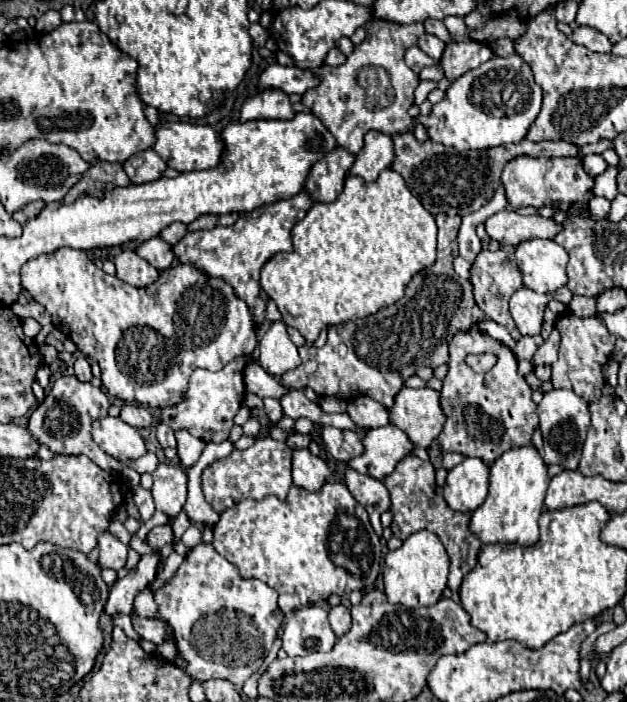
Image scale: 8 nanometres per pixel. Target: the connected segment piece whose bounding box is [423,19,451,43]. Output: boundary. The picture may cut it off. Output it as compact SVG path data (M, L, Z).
M427 19L425 23L425 31L427 33L431 33L431 35L437 35L441 41L445 41L445 43L449 43L451 41L451 33L447 31L447 27L443 25L443 21L437 21L437 19Z

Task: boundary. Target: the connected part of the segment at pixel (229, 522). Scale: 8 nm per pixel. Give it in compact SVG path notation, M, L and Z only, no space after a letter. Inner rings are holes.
M329 479L317 493L293 485L287 501L269 495L261 501L245 499L237 503L221 513L213 529L213 547L221 557L239 567L243 579L255 577L273 587L279 593L279 607L283 613L291 613L305 605L317 605L331 593L349 595L355 589L365 591L365 587L373 587L381 563L381 541L369 523L367 511L359 507L349 489L335 479Z

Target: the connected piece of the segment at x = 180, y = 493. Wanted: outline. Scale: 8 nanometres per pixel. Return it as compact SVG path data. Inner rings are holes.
M161 463L153 473L151 495L157 511L169 517L179 515L187 497L187 475L175 465Z

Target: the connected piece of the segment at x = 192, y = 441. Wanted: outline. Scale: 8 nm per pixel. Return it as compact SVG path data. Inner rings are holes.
M177 431L175 435L177 435L177 451L179 451L177 455L181 459L181 465L189 469L191 465L197 463L199 455L203 453L205 441L193 437L189 431Z

